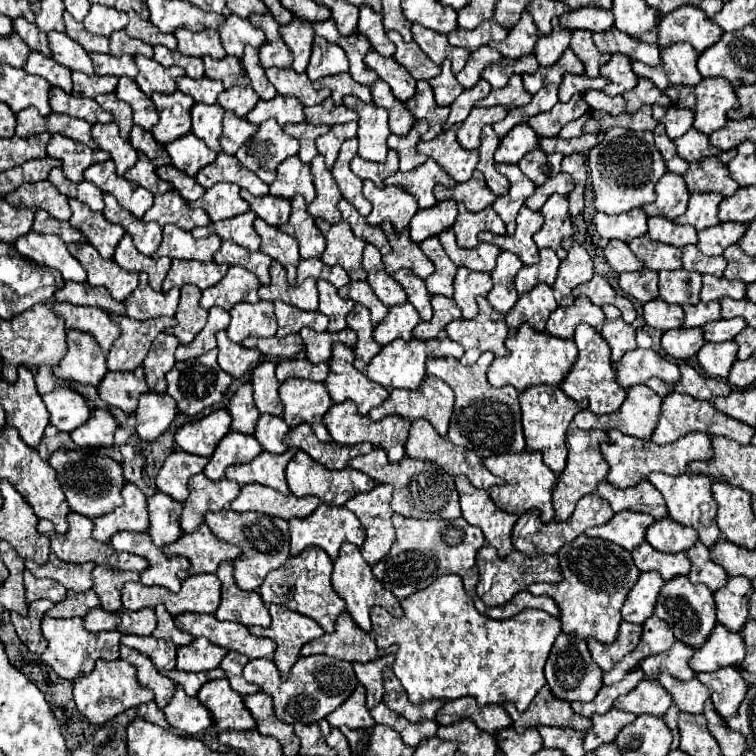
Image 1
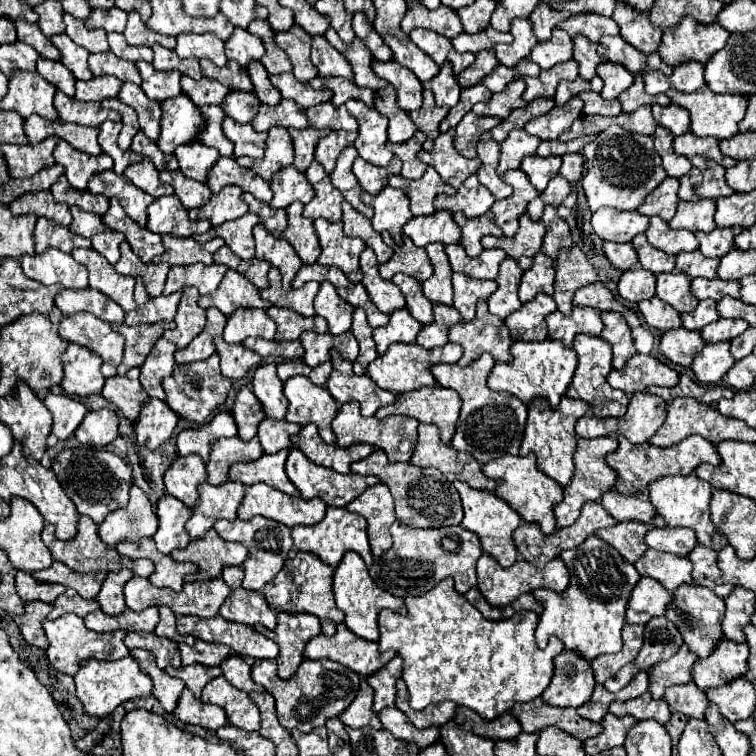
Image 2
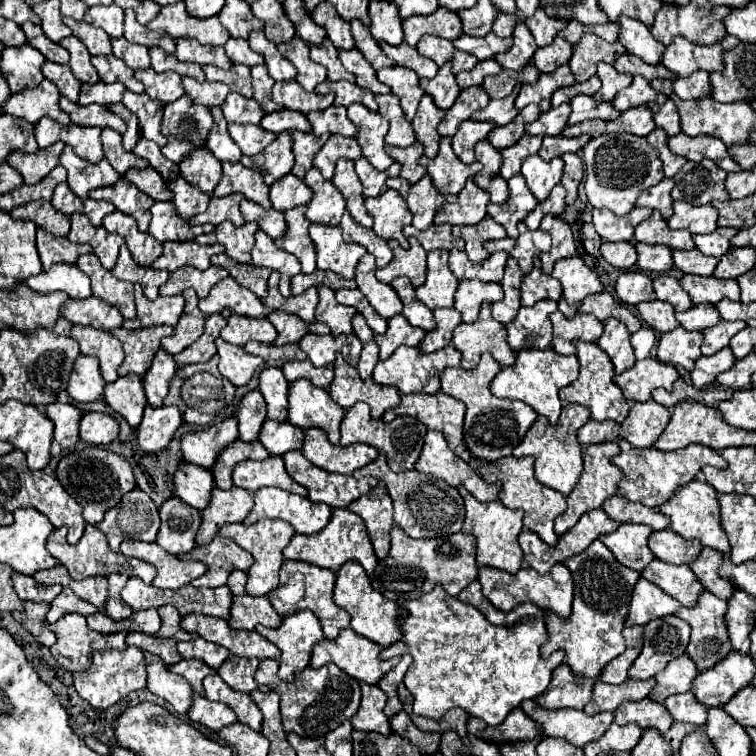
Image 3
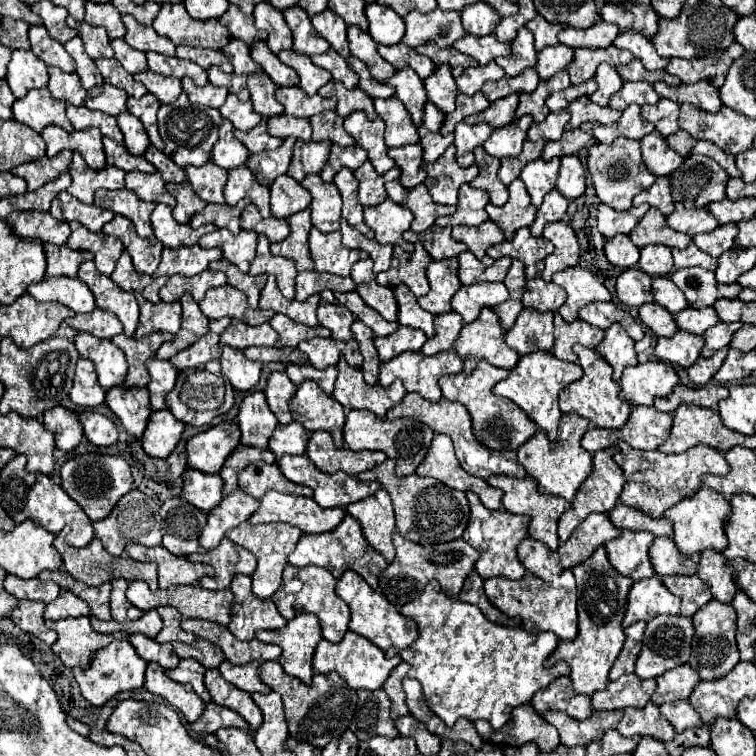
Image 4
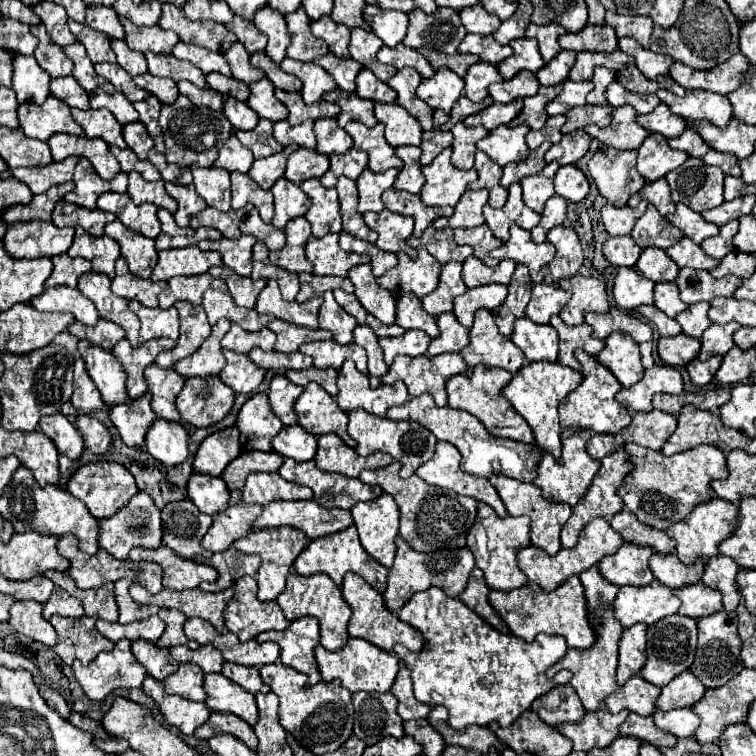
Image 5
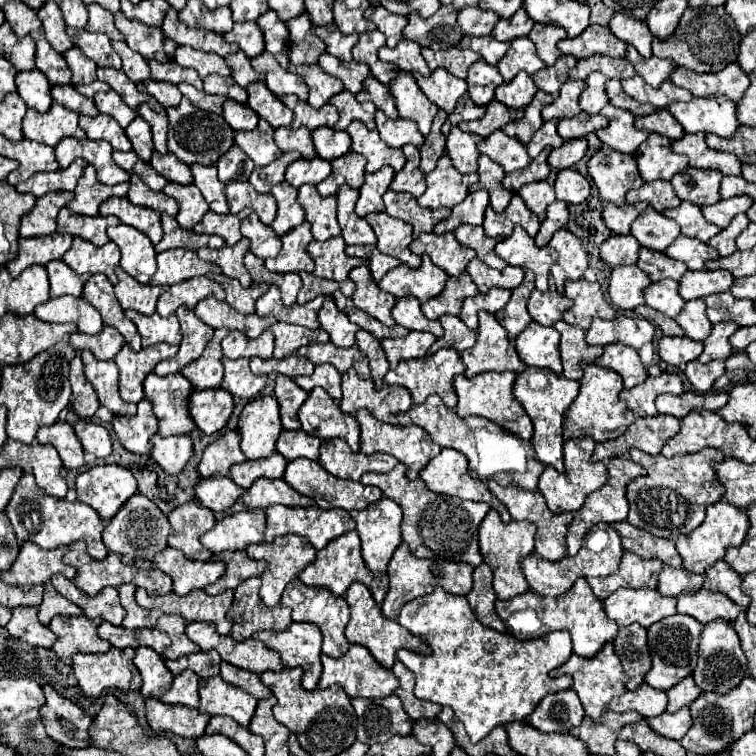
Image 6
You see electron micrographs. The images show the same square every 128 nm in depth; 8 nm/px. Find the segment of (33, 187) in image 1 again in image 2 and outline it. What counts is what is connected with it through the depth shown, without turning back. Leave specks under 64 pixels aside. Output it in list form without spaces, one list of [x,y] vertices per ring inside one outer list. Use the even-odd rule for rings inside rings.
[[[44,190],[44,192],[30,192],[30,194],[24,194],[20,198],[16,198],[12,204],[10,204],[10,210],[14,216],[20,216],[20,214],[36,214],[36,216],[44,216],[48,220],[54,220],[56,224],[62,224],[62,226],[70,226],[72,222],[72,214],[70,214],[70,208],[66,204],[60,204],[52,198],[50,190]]]

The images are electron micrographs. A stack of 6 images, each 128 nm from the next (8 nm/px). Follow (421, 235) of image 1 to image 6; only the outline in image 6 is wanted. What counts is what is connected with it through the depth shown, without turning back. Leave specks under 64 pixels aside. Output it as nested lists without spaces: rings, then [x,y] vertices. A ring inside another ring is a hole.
[[[452,232],[444,234],[424,234],[418,236],[410,250],[416,254],[428,254],[436,266],[440,266],[448,276],[458,276],[466,264],[476,256],[476,252],[468,246],[462,246],[456,242],[456,236]]]

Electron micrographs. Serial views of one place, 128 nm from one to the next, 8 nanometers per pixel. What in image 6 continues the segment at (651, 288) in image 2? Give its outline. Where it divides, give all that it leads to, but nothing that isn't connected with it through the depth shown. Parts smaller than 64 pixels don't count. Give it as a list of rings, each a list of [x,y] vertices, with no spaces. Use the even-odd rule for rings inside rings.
[[[620,266],[612,270],[608,294],[614,306],[622,310],[634,310],[644,304],[644,288],[648,288],[652,280],[638,266]]]

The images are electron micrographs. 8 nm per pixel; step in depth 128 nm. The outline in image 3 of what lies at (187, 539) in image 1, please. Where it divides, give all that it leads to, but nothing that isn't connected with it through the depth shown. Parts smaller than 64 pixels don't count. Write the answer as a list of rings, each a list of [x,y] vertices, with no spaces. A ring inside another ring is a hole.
[[[218,534],[212,538],[208,546],[194,546],[194,550],[186,556],[190,560],[200,560],[206,564],[204,576],[192,580],[192,586],[196,588],[224,586],[232,570],[248,570],[252,564],[252,554],[248,554],[236,542]]]

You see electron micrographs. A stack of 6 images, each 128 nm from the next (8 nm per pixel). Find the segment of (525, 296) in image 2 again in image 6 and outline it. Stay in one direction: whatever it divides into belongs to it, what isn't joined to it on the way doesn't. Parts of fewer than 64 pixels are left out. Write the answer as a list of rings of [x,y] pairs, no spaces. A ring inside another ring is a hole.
[[[550,286],[546,292],[534,290],[528,300],[528,312],[534,322],[540,326],[552,326],[556,320],[560,320],[564,311],[570,308],[570,300],[556,292],[554,286]]]

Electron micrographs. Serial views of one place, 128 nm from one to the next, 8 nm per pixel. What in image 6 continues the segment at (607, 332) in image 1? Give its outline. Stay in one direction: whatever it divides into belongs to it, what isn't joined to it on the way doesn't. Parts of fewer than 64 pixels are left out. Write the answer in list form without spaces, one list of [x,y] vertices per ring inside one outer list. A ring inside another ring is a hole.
[[[620,342],[604,346],[604,354],[596,360],[596,364],[618,372],[624,380],[626,390],[642,384],[648,378],[648,372],[640,362],[638,352],[634,348],[620,344]]]

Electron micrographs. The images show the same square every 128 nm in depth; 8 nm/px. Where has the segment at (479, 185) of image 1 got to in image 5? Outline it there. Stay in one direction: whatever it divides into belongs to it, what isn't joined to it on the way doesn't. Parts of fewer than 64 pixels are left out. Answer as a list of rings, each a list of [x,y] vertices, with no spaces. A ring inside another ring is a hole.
[[[466,190],[460,202],[454,206],[454,214],[450,218],[438,218],[434,222],[436,228],[472,228],[484,224],[482,208],[488,202],[488,190]]]

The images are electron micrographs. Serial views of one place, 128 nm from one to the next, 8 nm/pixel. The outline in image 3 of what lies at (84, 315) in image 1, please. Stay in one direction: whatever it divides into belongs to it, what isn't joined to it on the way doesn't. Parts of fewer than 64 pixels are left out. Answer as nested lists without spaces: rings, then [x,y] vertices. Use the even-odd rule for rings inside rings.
[[[72,326],[70,338],[74,338],[80,344],[82,354],[96,356],[100,360],[102,378],[106,382],[114,382],[118,378],[118,366],[124,360],[124,352],[120,348],[120,340],[116,340],[112,332],[88,326]]]

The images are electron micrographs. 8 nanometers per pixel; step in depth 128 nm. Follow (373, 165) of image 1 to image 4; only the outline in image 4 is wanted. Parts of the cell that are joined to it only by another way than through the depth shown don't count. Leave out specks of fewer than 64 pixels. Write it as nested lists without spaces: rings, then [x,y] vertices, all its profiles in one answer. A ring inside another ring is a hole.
[[[366,160],[360,168],[354,170],[354,176],[360,182],[358,188],[358,200],[362,206],[376,206],[380,202],[386,200],[386,190],[384,190],[384,182],[388,180],[396,180],[400,176],[400,168],[394,166],[392,170],[388,170],[386,174],[376,174],[376,170],[372,168],[372,164]]]

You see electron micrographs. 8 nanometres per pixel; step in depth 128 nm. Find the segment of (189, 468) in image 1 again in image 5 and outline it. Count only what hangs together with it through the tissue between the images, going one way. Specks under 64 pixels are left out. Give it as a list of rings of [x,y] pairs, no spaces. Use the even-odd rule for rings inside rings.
[[[192,474],[192,480],[188,480],[188,498],[198,510],[214,516],[228,506],[230,492],[220,476],[214,478],[208,474]]]

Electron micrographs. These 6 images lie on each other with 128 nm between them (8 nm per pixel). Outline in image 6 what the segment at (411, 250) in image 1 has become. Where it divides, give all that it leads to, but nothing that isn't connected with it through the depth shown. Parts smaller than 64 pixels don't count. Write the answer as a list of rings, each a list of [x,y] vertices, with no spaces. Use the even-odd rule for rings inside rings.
[[[424,254],[418,268],[408,268],[406,264],[400,264],[398,268],[392,268],[378,282],[378,286],[380,290],[394,294],[396,298],[416,296],[420,302],[426,302],[444,290],[446,280],[448,274],[436,264],[432,264],[430,256]]]

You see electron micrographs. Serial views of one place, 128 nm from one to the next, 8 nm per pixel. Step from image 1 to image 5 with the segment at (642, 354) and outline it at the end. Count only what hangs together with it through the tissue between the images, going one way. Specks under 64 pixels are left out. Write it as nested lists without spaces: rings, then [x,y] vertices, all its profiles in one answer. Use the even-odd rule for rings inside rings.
[[[654,366],[650,370],[644,370],[644,376],[632,386],[632,388],[622,388],[616,396],[624,408],[630,412],[650,412],[652,410],[652,396],[664,392],[664,394],[680,394],[682,392],[682,376],[676,368],[672,366]]]

